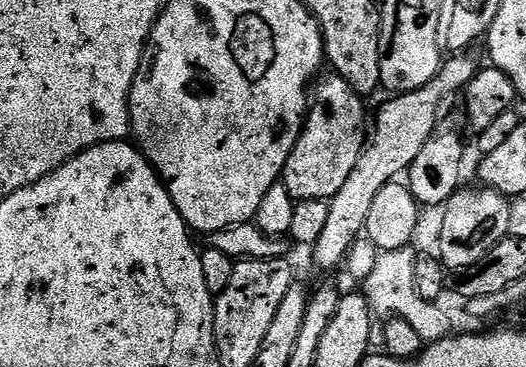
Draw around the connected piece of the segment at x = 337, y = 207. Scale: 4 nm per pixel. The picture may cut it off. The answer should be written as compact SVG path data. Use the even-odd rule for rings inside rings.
M453 54L442 63L431 83L425 84L419 90L398 92L388 97L389 101L377 112L377 125L374 128L372 125L365 149L361 151L359 162L355 162L355 170L351 170L351 175L347 177L347 183L339 189L339 194L328 201L327 227L311 248L314 262L323 271L329 272L346 261L353 243L363 236L367 214L371 214L371 205L374 204L379 190L408 173L411 162L415 162L419 150L423 150L427 138L431 138L431 130L435 130L435 126L441 121L441 107L444 106L445 99L464 90L478 71L479 64L469 54Z

